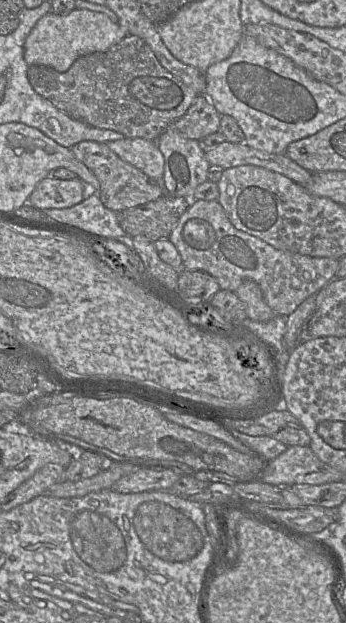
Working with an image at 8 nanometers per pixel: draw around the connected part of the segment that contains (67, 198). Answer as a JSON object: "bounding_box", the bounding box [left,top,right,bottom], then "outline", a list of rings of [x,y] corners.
{"bounding_box":[26,171,84,210],"outline":[[[52,171],[38,182],[26,204],[41,210],[72,207],[84,199],[83,189],[79,177],[62,180],[54,177]]]}

